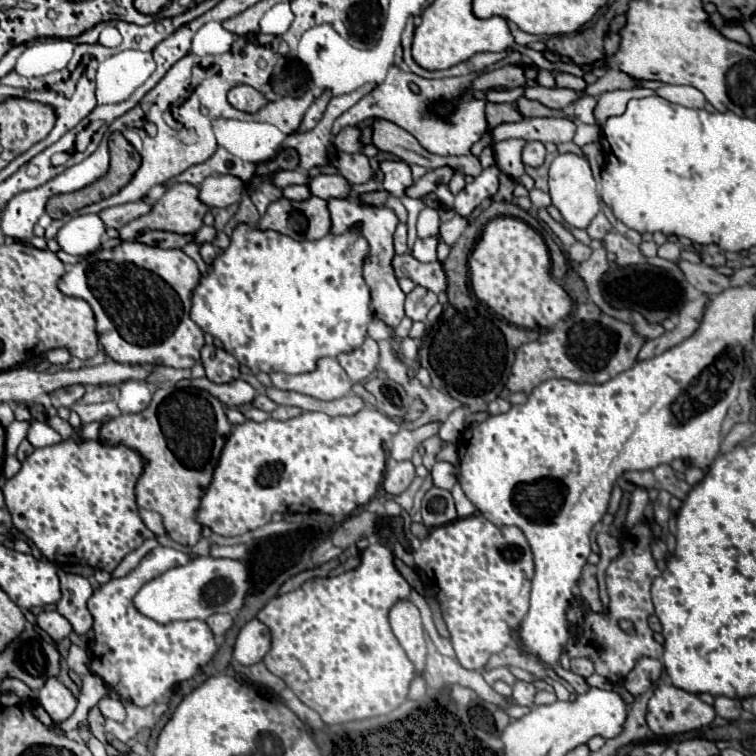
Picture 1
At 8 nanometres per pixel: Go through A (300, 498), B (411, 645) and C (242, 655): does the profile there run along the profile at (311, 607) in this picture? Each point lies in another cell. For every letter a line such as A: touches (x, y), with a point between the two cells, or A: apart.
A: apart
B: touches (396, 636)
C: touches (270, 635)

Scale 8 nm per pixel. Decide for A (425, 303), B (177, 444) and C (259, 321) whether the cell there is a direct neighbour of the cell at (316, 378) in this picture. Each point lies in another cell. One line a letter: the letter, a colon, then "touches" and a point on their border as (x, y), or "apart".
A: apart
B: apart
C: touches (304, 372)

